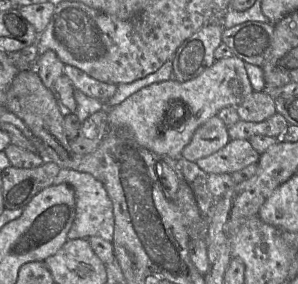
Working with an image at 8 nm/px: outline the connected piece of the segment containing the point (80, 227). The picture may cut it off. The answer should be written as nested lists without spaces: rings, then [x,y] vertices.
[[[60,168],[53,181],[53,185],[62,183],[70,185],[75,192],[76,215],[67,234],[68,240],[101,237],[106,241],[112,242],[115,227],[113,204],[104,185],[89,173],[67,168]]]

